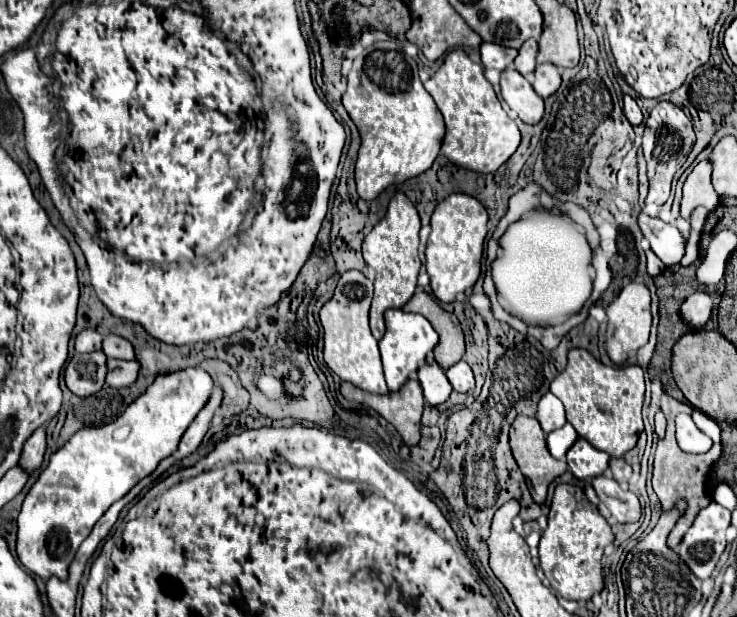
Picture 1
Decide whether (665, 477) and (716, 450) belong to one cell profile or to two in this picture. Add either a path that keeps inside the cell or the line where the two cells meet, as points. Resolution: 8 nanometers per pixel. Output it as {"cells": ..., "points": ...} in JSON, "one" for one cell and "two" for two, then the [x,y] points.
{"cells":"one","points":[[702,458]]}

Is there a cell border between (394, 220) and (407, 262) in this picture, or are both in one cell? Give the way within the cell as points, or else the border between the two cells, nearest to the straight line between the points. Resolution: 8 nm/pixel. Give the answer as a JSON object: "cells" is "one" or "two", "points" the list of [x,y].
{"cells":"one","points":[[407,255]]}

